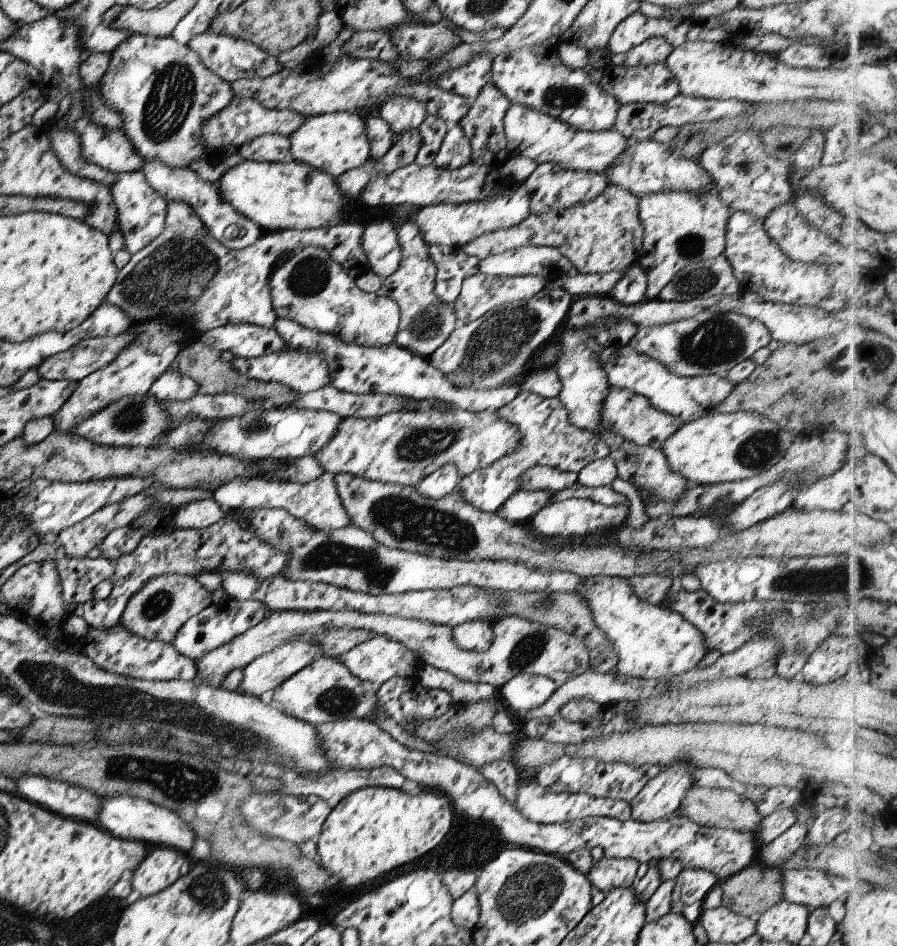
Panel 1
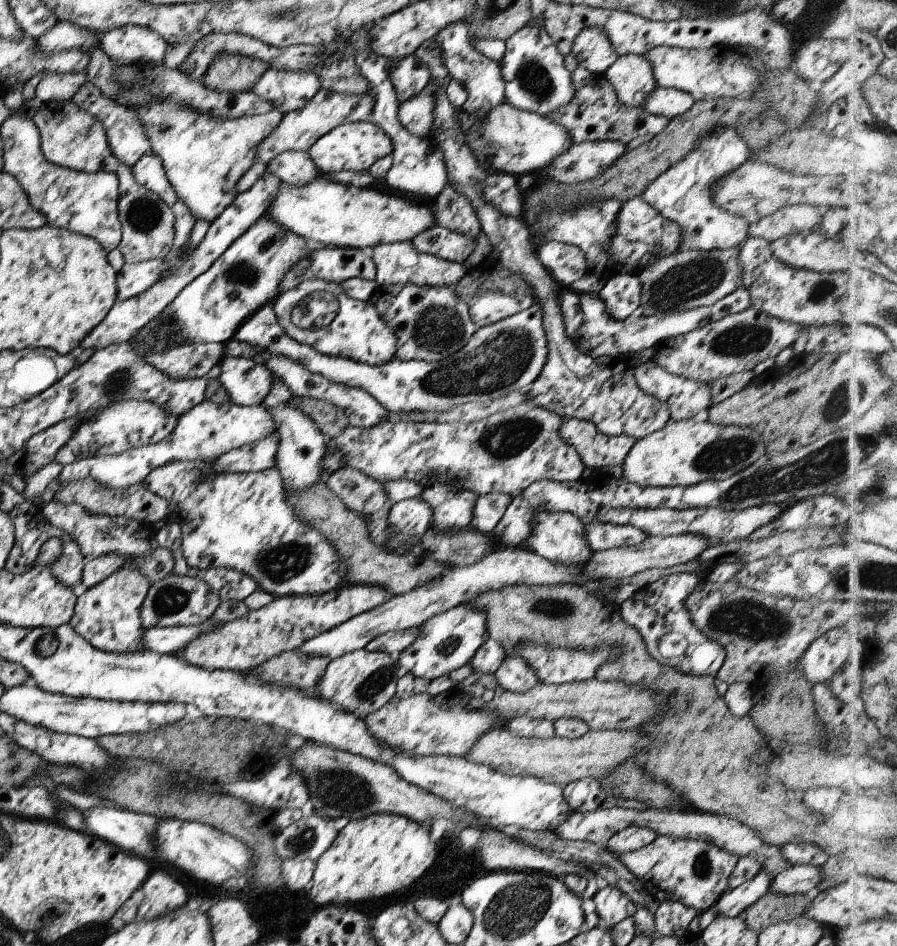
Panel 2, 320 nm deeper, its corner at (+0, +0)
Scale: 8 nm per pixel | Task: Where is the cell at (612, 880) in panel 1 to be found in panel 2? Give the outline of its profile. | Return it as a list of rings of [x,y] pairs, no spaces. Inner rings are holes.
[[[610,880],[601,882],[599,889],[593,894],[592,900],[595,904],[594,912],[600,920],[600,924],[612,928],[627,916],[633,916],[636,907],[629,896],[625,896],[623,892],[619,892],[609,883]]]

